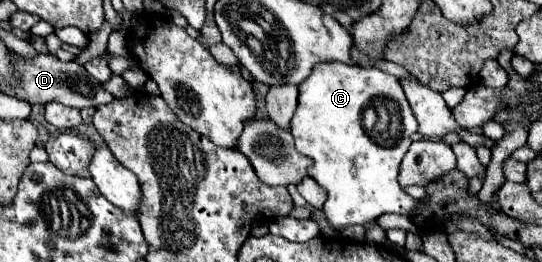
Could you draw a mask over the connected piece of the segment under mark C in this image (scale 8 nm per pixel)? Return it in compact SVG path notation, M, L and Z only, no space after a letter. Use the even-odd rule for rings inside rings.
M320 63L314 67L310 77L298 85L298 109L292 117L290 133L294 135L296 151L312 159L308 175L328 191L324 213L336 231L342 231L348 225L356 223L364 225L372 219L378 219L384 213L400 213L400 215L416 213L418 201L412 199L406 191L402 191L402 187L398 185L400 161L406 155L416 129L418 123L412 117L412 109L400 87L400 81L394 75L380 71L378 67ZM368 107L374 107L378 113L376 125L372 125L370 129L362 125L364 111Z

